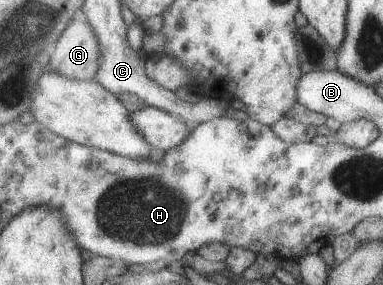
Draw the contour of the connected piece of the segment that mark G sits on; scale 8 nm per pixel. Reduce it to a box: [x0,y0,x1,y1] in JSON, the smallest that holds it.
[51,16,101,80]

